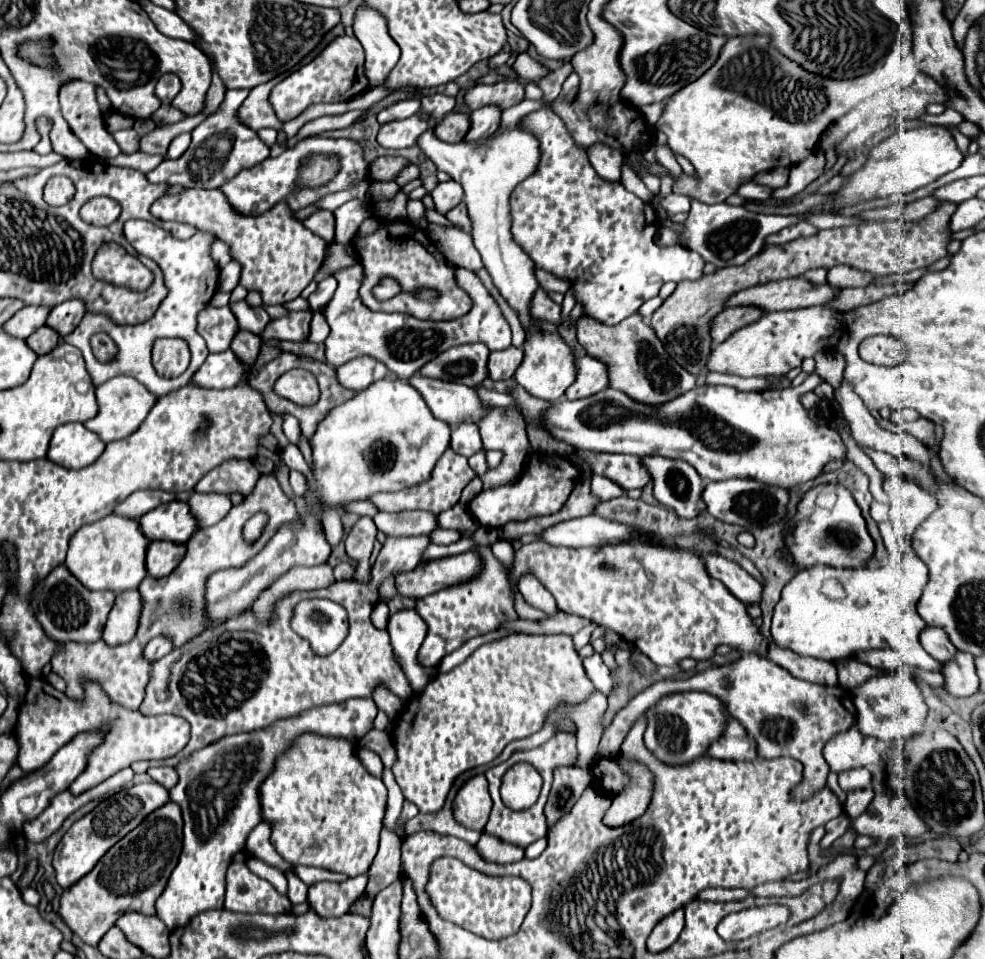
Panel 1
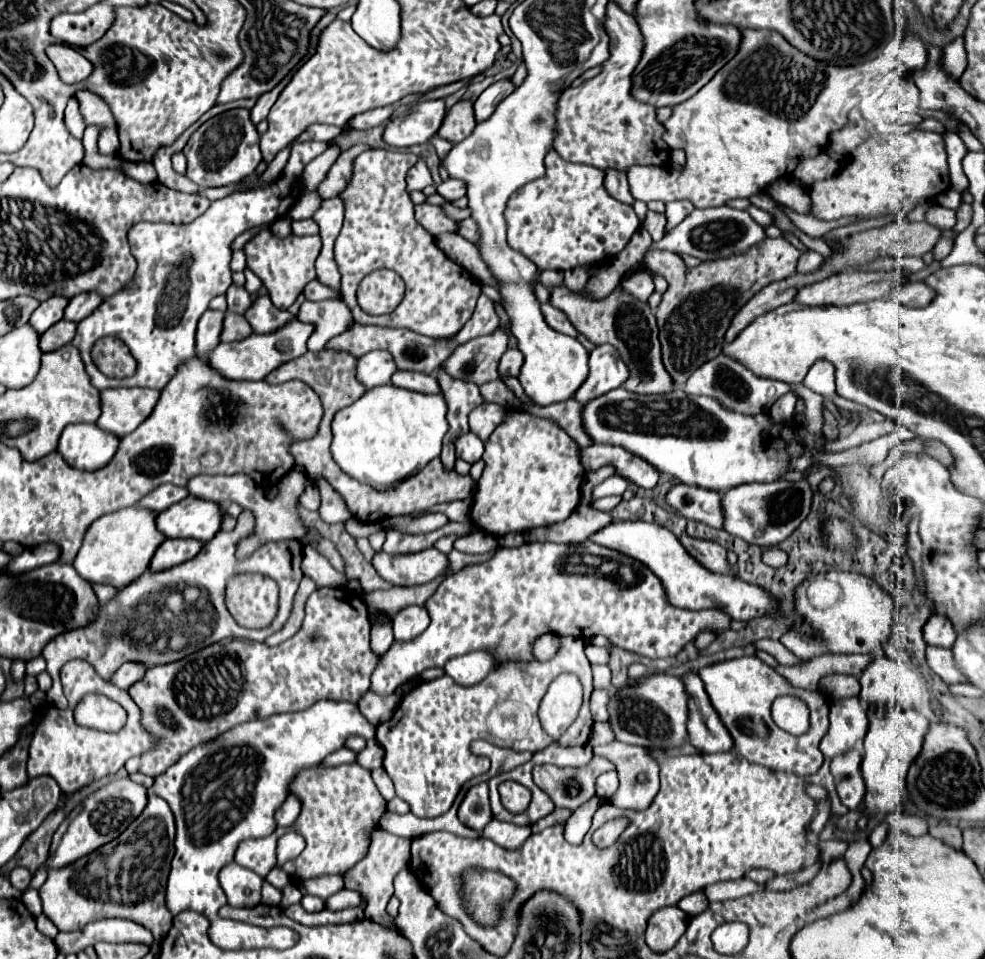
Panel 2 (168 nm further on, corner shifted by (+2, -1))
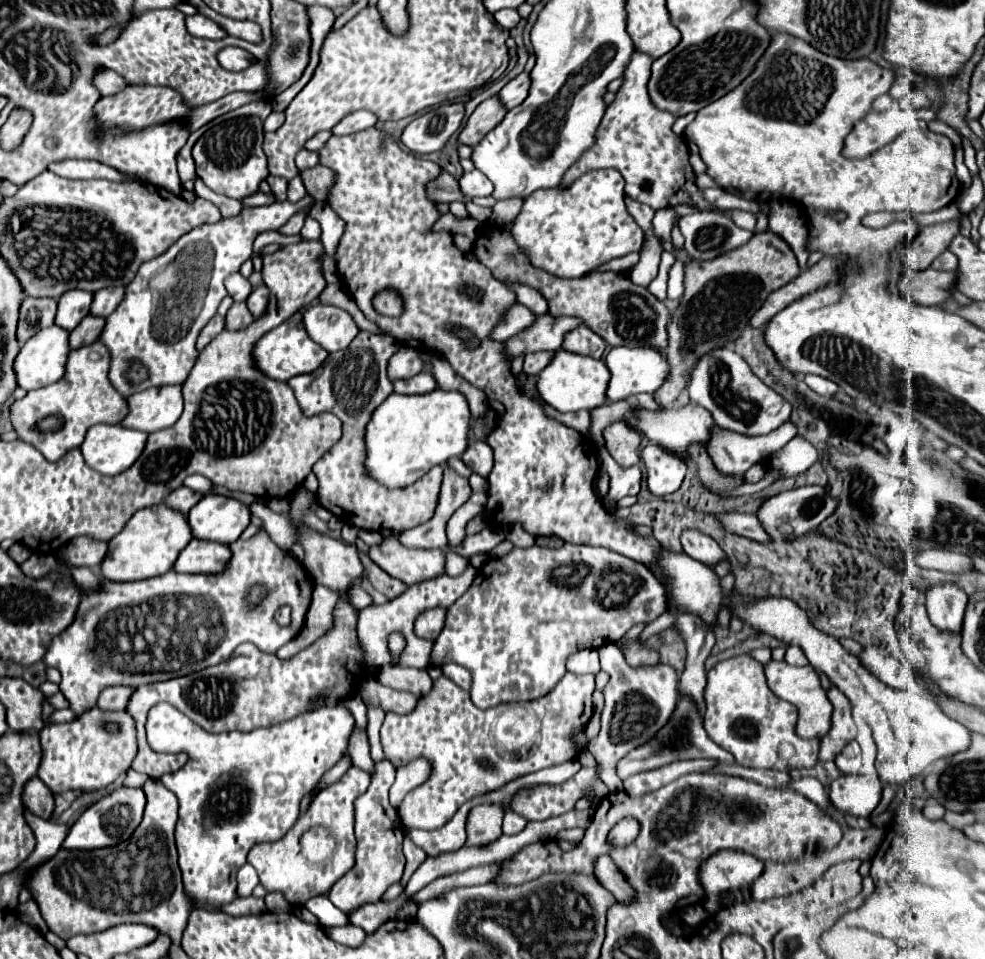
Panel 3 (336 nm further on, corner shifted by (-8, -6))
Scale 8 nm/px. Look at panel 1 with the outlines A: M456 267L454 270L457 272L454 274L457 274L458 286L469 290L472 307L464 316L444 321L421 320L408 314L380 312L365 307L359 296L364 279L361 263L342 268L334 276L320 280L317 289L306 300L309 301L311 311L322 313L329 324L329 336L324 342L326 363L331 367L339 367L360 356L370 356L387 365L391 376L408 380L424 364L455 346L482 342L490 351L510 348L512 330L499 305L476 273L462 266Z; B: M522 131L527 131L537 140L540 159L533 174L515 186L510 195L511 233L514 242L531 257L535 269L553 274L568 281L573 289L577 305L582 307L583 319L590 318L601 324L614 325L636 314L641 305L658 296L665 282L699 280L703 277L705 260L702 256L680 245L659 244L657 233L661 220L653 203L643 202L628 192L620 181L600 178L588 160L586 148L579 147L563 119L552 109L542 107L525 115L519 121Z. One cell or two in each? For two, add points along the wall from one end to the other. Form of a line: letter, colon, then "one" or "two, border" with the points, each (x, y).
A: two, border (334, 276), (337, 285), (331, 297), (321, 309), (322, 312)
B: one

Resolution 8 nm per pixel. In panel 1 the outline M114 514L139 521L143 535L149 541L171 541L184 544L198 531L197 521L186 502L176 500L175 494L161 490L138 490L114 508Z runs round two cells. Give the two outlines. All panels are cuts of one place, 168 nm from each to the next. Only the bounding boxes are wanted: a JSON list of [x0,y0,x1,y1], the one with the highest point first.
[[114,490,176,520],[139,500,198,544]]

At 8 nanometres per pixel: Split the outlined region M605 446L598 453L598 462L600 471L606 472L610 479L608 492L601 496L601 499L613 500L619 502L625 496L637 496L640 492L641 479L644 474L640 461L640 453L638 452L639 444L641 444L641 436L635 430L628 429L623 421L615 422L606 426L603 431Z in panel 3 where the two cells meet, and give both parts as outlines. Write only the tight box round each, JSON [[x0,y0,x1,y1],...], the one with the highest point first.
[[603,421,642,469],[597,448,644,502]]

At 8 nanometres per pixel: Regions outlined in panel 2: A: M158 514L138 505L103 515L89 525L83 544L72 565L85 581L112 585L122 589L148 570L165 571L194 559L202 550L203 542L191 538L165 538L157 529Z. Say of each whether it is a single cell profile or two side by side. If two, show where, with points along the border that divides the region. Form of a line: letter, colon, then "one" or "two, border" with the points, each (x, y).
A: two, border (166, 538), (153, 553), (149, 564), (150, 569)

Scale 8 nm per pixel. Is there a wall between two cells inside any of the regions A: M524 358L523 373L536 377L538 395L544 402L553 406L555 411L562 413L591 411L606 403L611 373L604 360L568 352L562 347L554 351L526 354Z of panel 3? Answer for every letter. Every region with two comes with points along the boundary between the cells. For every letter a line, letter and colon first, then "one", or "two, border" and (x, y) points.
A: two, border (554, 351), (546, 366), (536, 377)

